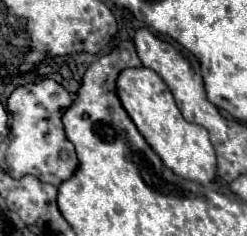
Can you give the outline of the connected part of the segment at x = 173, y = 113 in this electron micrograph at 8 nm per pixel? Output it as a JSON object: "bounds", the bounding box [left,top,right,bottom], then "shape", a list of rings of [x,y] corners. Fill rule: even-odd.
{"bounds":[116,67,216,183],"shape":[[[132,67],[132,69],[120,71],[116,79],[116,93],[122,107],[138,127],[138,131],[144,135],[148,145],[160,155],[162,163],[168,169],[172,169],[176,175],[184,179],[192,179],[198,183],[210,183],[214,179],[216,153],[208,139],[208,131],[200,125],[188,123],[182,117],[170,89],[152,69]]]}

